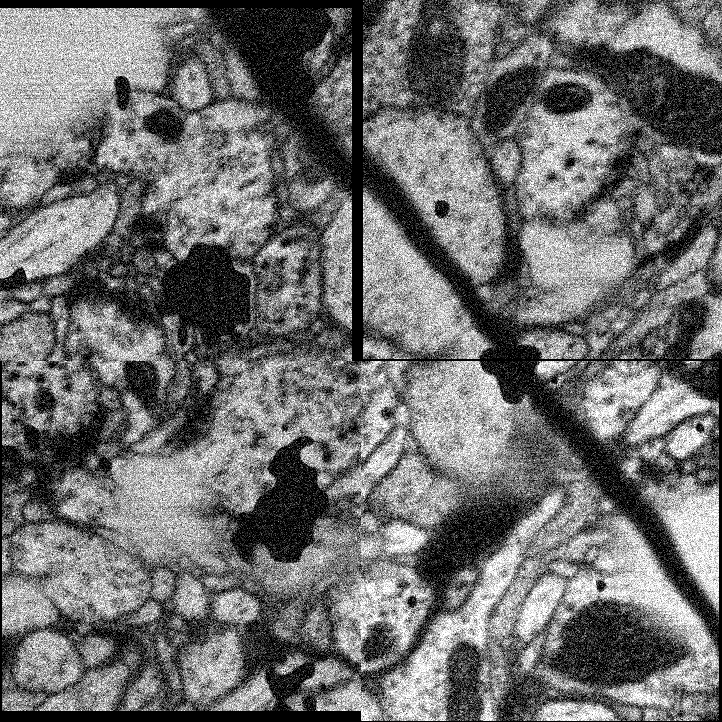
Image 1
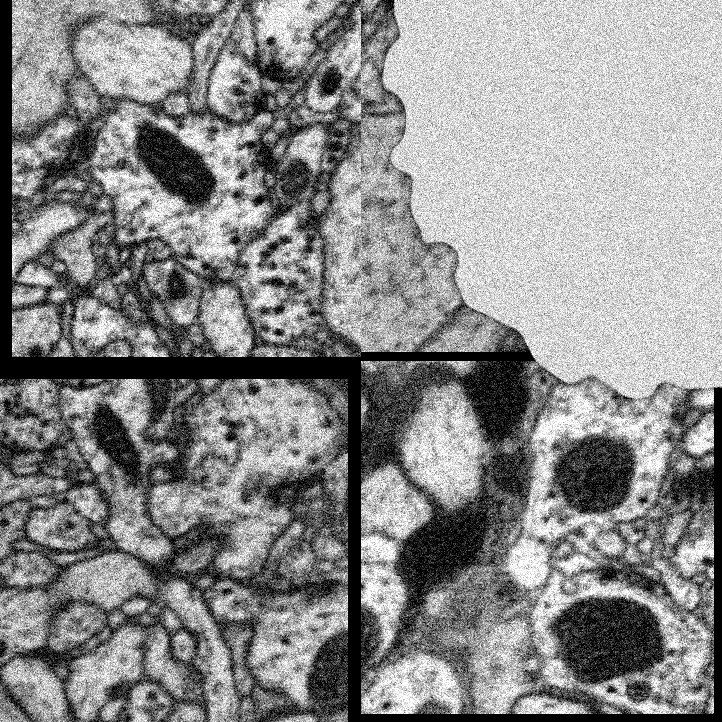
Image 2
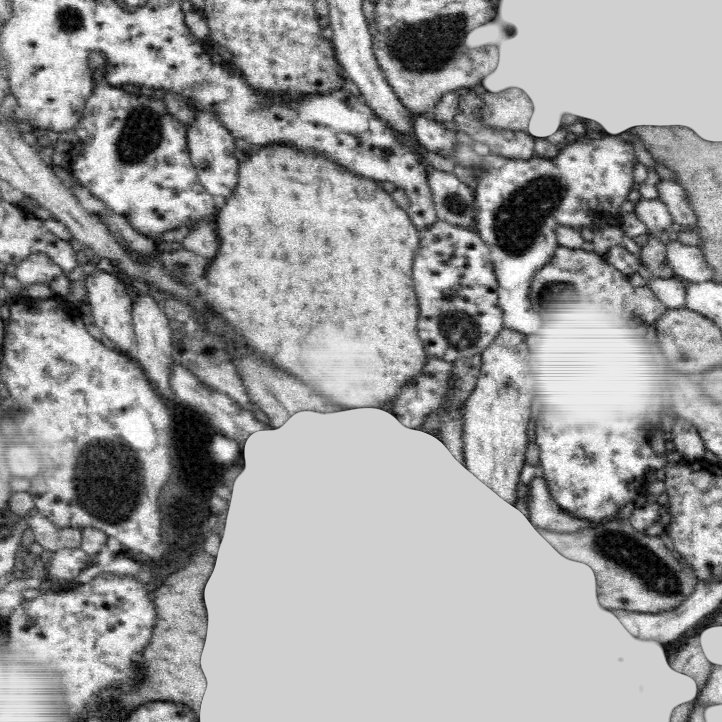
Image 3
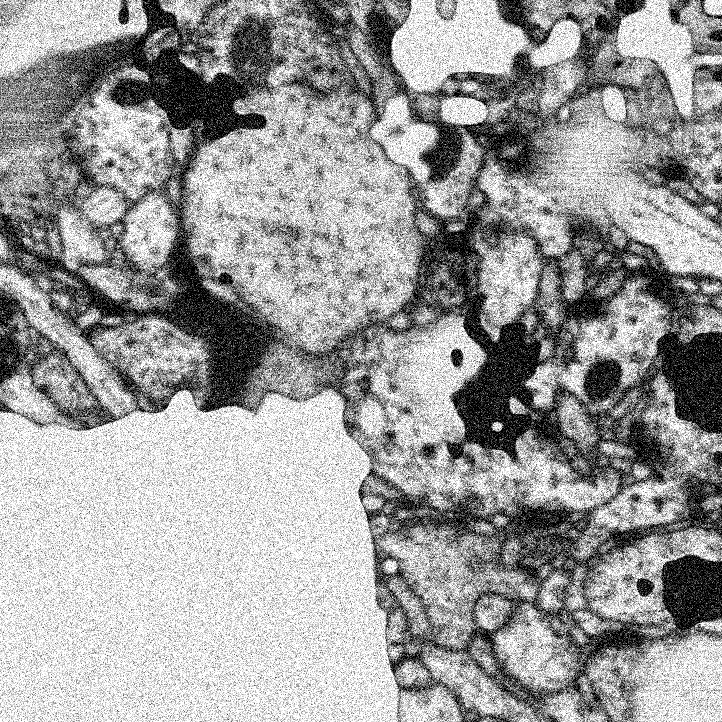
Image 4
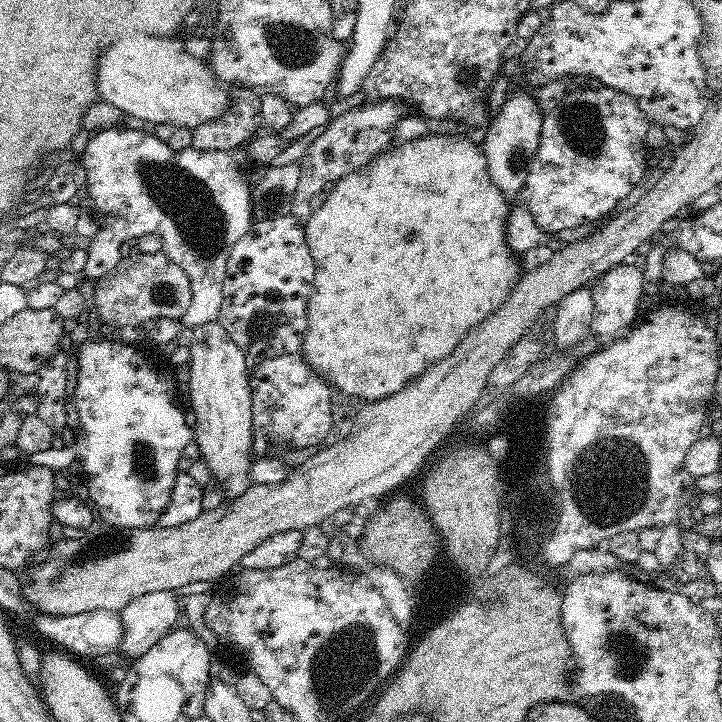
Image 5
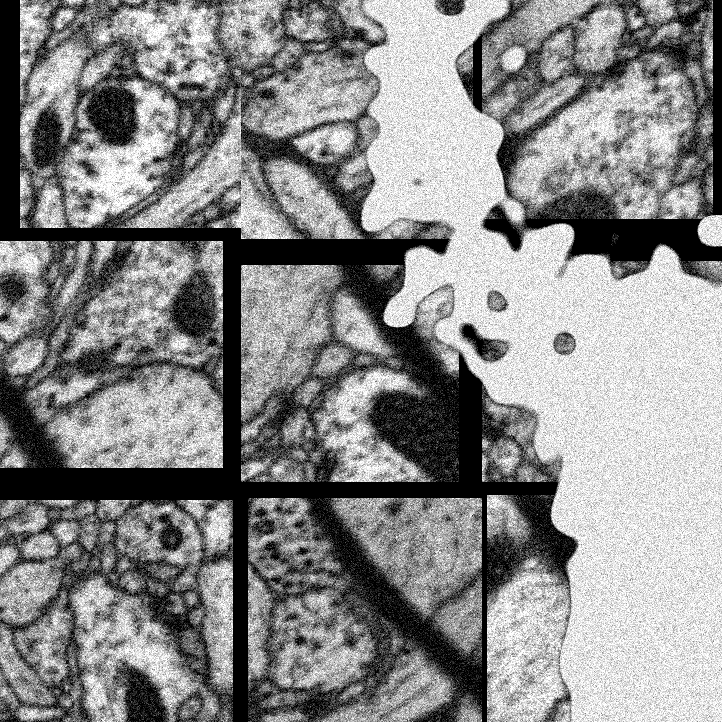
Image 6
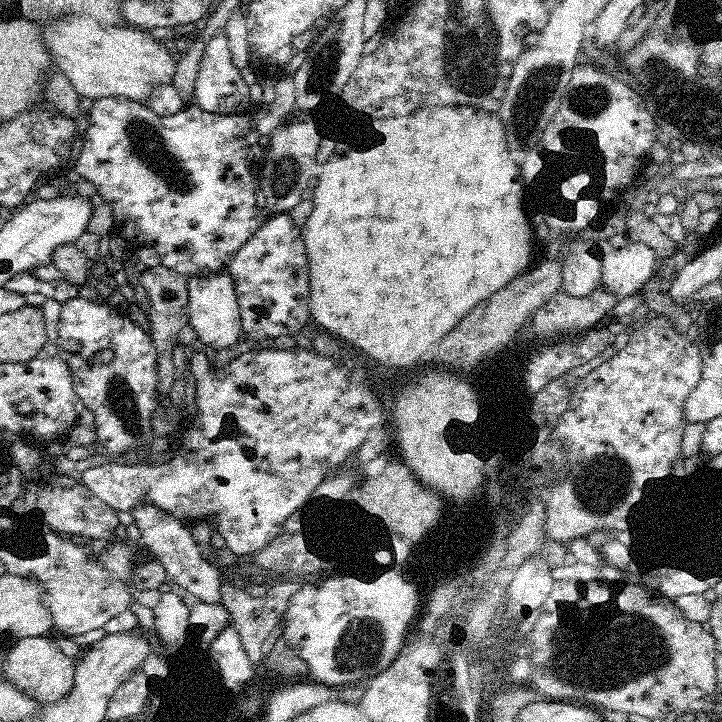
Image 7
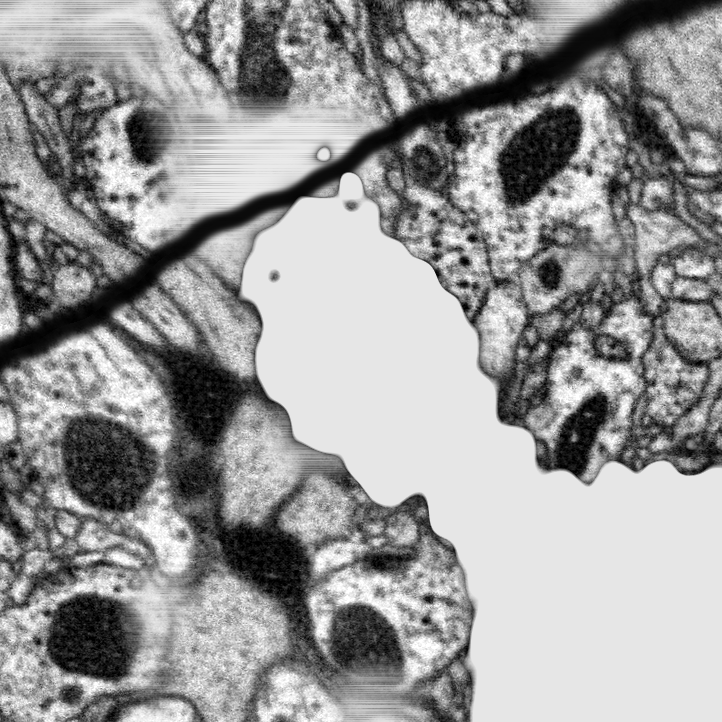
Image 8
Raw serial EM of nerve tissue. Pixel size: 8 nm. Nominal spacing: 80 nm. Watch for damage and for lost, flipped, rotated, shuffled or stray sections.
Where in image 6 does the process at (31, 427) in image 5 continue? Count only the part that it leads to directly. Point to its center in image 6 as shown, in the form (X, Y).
(31, 689)

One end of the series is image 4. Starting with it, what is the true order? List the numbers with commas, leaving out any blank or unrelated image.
4, 1, 7, 2, 8, 6, 5, 3

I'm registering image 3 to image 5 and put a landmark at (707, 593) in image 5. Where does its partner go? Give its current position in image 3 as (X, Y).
(14, 593)

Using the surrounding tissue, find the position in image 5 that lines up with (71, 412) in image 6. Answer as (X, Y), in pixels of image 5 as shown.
(360, 162)

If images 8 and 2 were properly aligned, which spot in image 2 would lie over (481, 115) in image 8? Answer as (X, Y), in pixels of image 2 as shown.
(235, 140)

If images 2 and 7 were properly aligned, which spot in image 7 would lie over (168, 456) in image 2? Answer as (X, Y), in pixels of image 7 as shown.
(182, 439)

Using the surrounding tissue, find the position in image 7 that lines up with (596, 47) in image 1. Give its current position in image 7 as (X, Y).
(616, 48)

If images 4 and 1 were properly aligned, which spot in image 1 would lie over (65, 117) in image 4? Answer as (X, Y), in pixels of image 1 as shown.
(637, 115)

